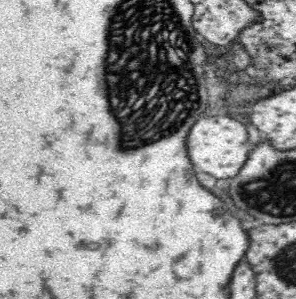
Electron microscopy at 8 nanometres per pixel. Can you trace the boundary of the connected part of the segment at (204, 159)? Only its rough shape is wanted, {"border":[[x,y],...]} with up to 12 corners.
{"border":[[199,119],[187,147],[197,171],[235,177],[251,153],[245,124]]}

